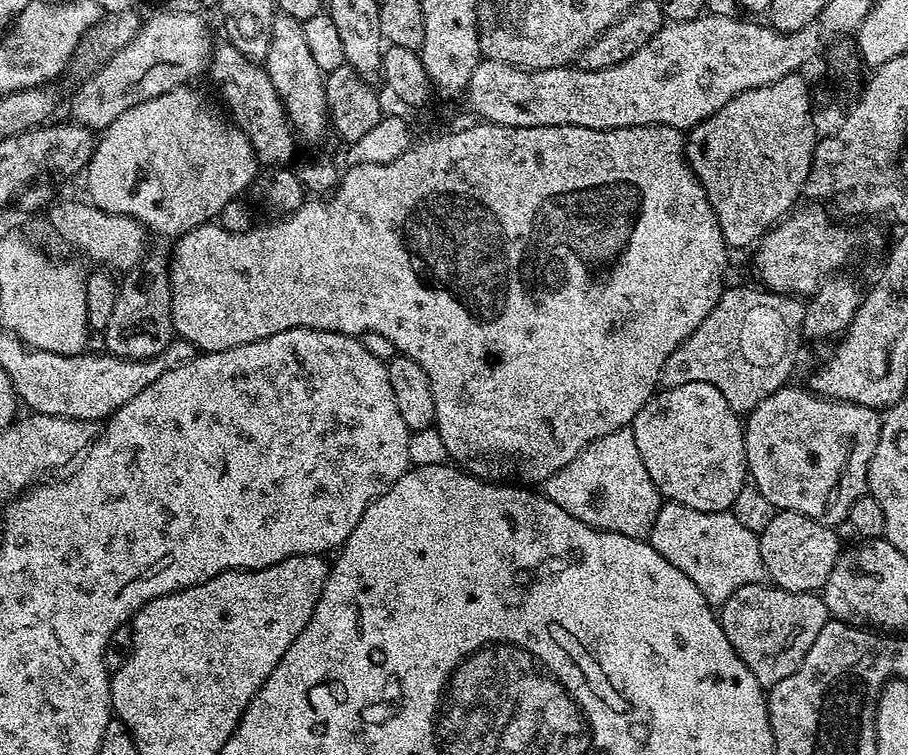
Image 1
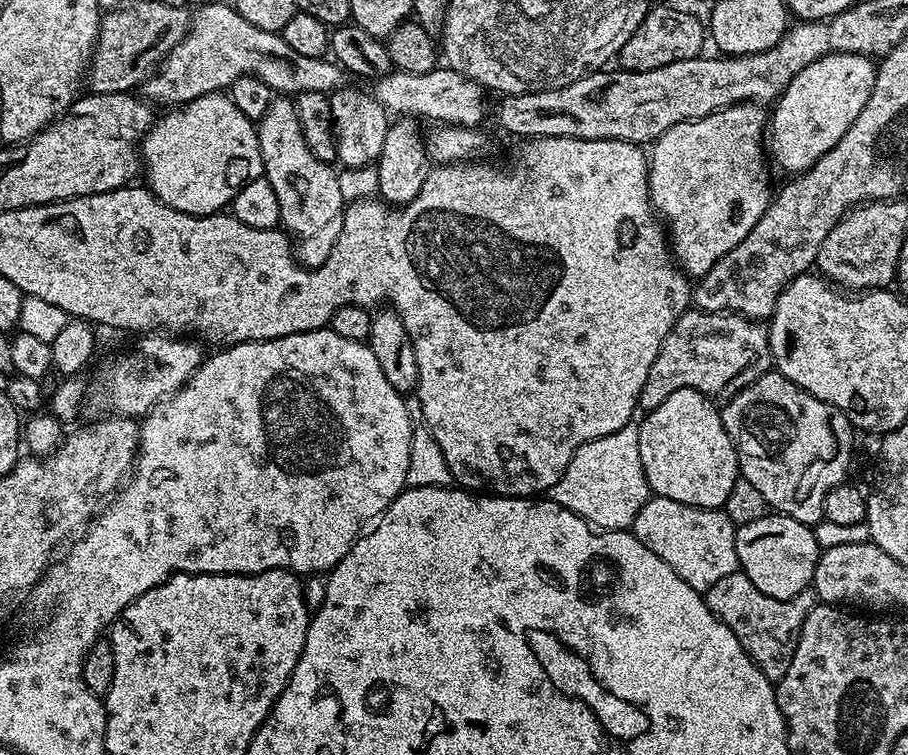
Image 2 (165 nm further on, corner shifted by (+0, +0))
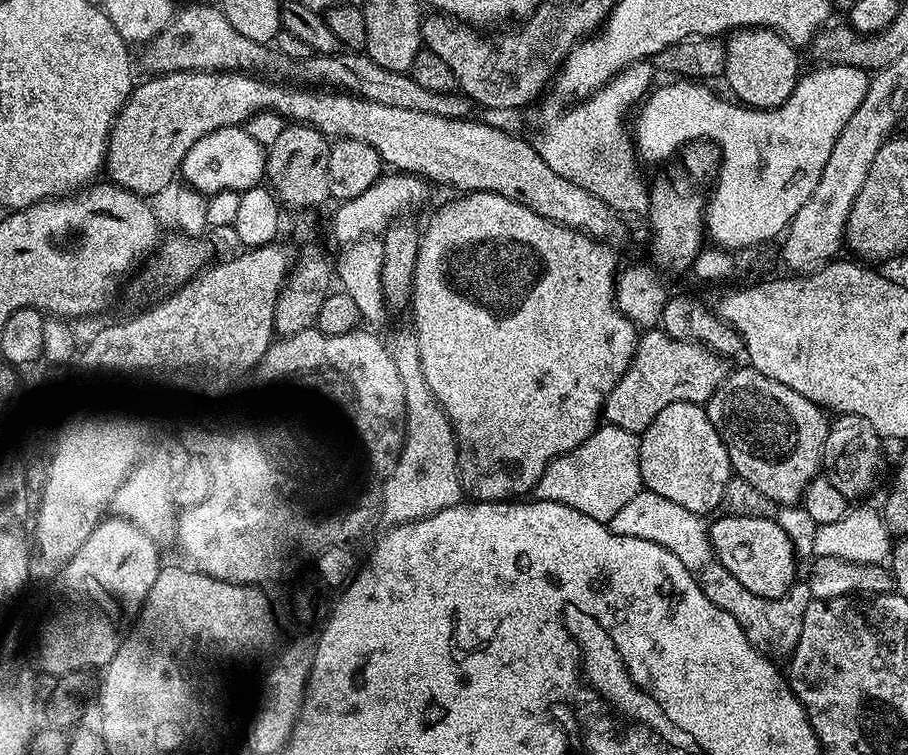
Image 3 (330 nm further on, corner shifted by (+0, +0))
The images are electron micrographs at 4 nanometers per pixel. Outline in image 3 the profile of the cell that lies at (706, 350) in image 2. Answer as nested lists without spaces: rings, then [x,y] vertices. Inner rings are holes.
[[[663,330],[645,331],[636,341],[636,353],[630,366],[606,398],[602,413],[603,419],[622,430],[630,430],[639,434],[648,429],[650,422],[658,418],[661,410],[666,410],[666,406],[674,402],[707,405],[710,397],[720,389],[721,382],[727,378],[730,371],[728,364],[729,361],[725,357],[718,355],[704,344],[697,344],[694,340],[679,340]]]

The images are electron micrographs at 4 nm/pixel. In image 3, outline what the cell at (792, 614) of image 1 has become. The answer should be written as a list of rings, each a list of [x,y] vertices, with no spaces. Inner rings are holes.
[[[718,562],[700,569],[698,579],[706,598],[710,598],[718,610],[726,610],[726,614],[730,614],[730,618],[742,626],[742,634],[746,634],[748,641],[762,655],[776,662],[791,657],[792,651],[798,646],[798,638],[802,638],[802,618],[806,618],[806,606],[810,606],[813,599],[806,582],[793,584],[789,592],[778,598],[762,598],[746,590],[746,586],[742,586],[742,582],[738,582],[738,578],[734,578],[734,574],[730,574],[726,566]]]

